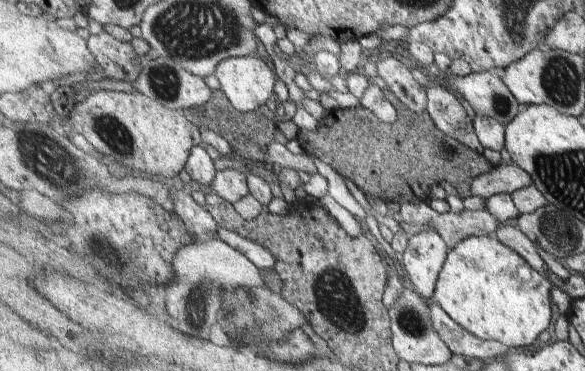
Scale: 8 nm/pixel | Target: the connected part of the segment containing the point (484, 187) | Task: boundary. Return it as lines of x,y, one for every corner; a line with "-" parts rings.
516,164
498,165
480,177
471,186
472,195
490,199
496,194
514,193
518,189
533,185
532,176

